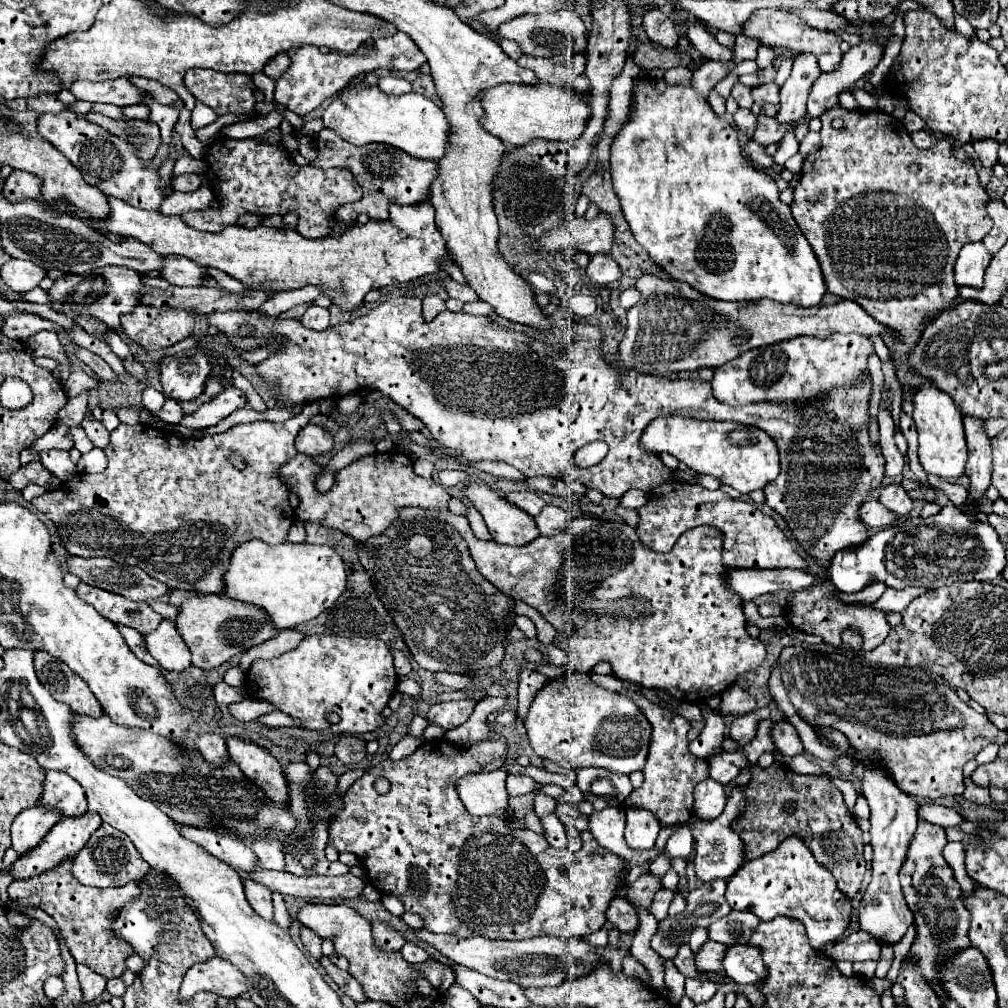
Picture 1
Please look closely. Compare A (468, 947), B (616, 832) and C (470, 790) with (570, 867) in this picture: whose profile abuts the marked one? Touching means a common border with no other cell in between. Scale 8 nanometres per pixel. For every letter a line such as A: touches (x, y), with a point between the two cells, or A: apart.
A: touches (499, 938)
B: touches (603, 846)
C: touches (464, 804)

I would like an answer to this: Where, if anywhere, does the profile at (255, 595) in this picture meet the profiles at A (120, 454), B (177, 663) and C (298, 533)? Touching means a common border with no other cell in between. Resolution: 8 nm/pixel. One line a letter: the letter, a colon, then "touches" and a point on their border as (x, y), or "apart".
A: touches (240, 545)
B: apart
C: touches (295, 542)

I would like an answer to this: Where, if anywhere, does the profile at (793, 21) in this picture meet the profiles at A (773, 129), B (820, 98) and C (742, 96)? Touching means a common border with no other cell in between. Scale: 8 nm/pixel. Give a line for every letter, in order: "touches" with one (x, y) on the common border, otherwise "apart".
A: apart
B: touches (836, 66)
C: apart

